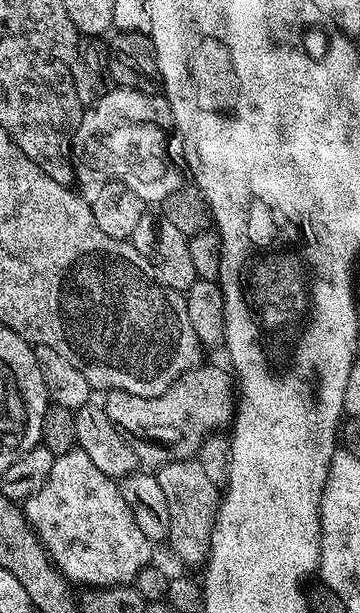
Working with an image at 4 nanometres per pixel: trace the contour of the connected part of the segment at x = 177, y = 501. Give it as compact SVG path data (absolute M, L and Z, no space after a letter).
M197 460L165 462L155 471L162 492L166 492L166 505L170 507L170 532L167 545L188 566L199 567L207 559L212 539L212 521L216 518L218 486L206 476Z

